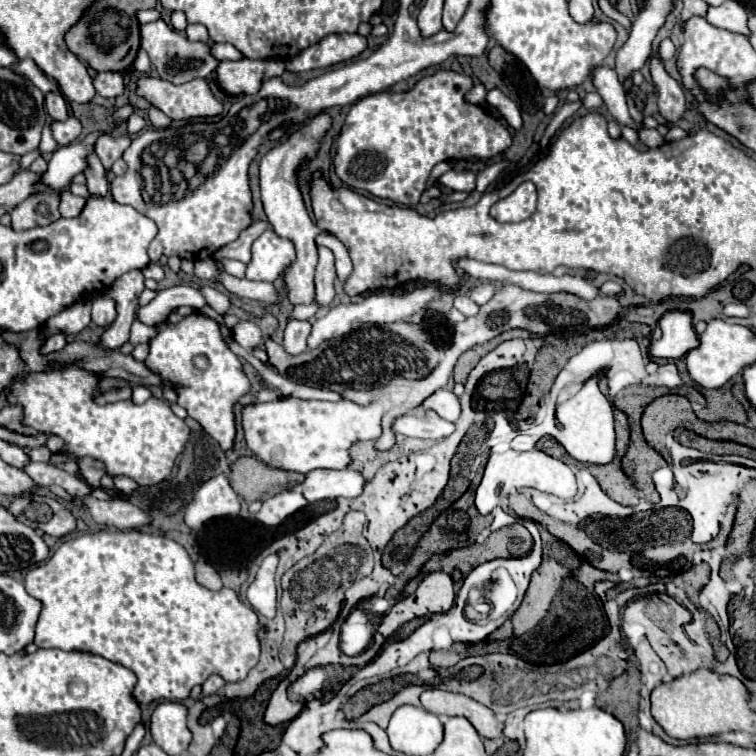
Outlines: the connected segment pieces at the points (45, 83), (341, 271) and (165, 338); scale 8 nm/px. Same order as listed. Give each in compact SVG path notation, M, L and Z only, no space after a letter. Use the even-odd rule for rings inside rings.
M25 58L25 60L17 60L15 62L15 66L13 66L13 70L17 72L17 74L21 74L21 76L27 76L41 92L49 92L49 90L59 90L57 88L57 84L53 82L53 80L49 80L39 68L37 68L37 64L31 60L31 58Z
M319 234L317 236L317 244L325 246L325 248L329 248L333 252L333 256L335 256L335 268L337 268L337 278L343 282L351 274L351 270L353 270L351 258L347 254L347 248L335 236L331 236L331 234Z
M193 312L179 324L163 322L159 326L159 334L149 342L149 356L145 364L153 372L159 372L165 380L179 386L177 404L185 408L187 414L195 418L205 428L205 432L219 442L221 448L227 450L233 446L235 438L233 404L237 402L239 396L243 396L249 390L249 380L241 372L239 358L223 342L217 322L209 320L201 312ZM197 356L207 356L209 360L207 370L199 370L193 364Z

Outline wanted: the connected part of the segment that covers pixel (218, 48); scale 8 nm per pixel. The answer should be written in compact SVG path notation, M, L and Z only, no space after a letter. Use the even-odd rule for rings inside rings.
M211 44L211 54L215 56L215 60L239 60L243 58L243 54L233 48L231 44Z

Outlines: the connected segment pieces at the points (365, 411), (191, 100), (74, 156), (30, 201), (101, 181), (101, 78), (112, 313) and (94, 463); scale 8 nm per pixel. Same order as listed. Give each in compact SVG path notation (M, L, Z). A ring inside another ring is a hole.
M279 398L275 402L253 402L243 406L241 420L247 448L269 468L287 472L311 472L317 468L343 470L351 466L351 446L381 436L380 406L357 406L349 400L323 402L301 398Z
M141 76L135 94L145 98L151 106L159 108L171 120L219 116L223 104L211 94L205 80L191 80L185 84L171 84L155 76Z
M93 132L89 134L83 142L79 144L69 144L69 146L63 146L63 148L57 148L49 160L49 170L43 174L43 182L55 190L61 190L65 186L71 184L71 178L73 174L77 172L83 172L87 162L87 154L93 150L93 144L95 144L95 138L99 136L101 132Z
M55 192L31 194L27 200L23 200L21 204L17 204L13 208L13 212L11 212L11 228L13 230L29 230L29 228L35 228L35 226L47 226L47 224L61 218L57 206L59 206L59 196Z
M91 152L91 168L87 168L85 176L87 176L87 188L91 194L97 194L97 196L109 194L107 172L105 172L105 168L95 152Z
M97 72L97 76L93 78L93 86L97 94L101 94L103 98L115 98L123 94L123 88L125 88L119 72Z
M101 294L101 296L93 298L93 302L91 302L91 320L97 326L107 328L115 320L115 316L117 316L117 304L107 294Z
M79 458L77 460L77 464L79 464L79 470L81 470L81 474L87 478L87 482L89 482L89 486L92 488L99 488L99 480L101 480L101 476L105 474L105 464L101 462L101 460L95 460L95 458Z

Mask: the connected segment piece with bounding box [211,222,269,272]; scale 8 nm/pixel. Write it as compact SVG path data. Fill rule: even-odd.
M253 222L247 230L243 230L241 232L241 236L235 240L235 242L231 242L231 244L227 244L227 246L223 246L223 248L219 248L211 258L215 260L215 264L217 264L217 270L219 272L223 272L223 264L221 264L221 260L225 260L225 258L235 258L235 260L241 260L241 262L249 262L249 258L251 258L251 242L259 236L259 234L263 234L263 230L267 230L269 228L269 224L267 222Z

